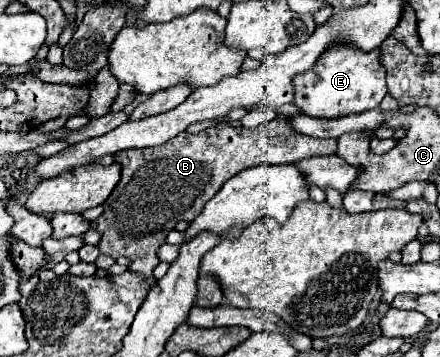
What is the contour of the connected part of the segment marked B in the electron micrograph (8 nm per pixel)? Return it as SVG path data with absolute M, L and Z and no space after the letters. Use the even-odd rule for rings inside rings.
M276 116L252 130L232 128L228 122L220 122L200 134L180 132L162 146L122 150L114 156L122 164L120 186L112 190L104 202L104 212L92 222L92 230L102 234L98 244L100 254L130 258L130 272L156 284L154 268L160 262L156 250L166 242L168 232L180 218L192 222L226 180L258 164L292 164L326 154L336 154L334 138L320 140L288 130L286 116Z

